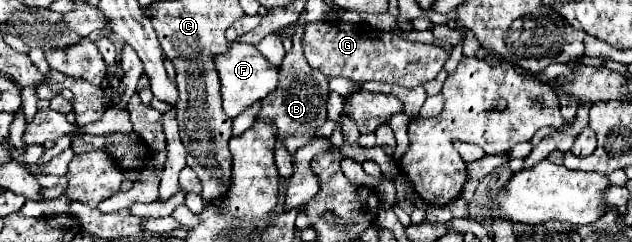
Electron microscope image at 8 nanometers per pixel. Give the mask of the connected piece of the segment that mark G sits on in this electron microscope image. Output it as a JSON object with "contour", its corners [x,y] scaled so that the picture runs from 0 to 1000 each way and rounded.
{"contour":[[[498,87],[486,103],[479,202],[489,269],[517,318],[552,318],[559,335],[603,335],[638,360],[660,360],[691,318],[707,252],[698,194],[641,169],[622,128],[600,128],[574,95]]]}

